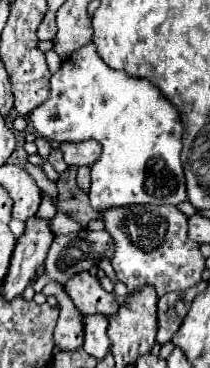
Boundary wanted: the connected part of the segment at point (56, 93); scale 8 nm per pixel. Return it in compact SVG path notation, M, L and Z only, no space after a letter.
M83 45L65 59L57 73L51 75L51 95L49 99L31 111L29 121L39 137L53 139L59 143L95 139L101 143L103 151L99 159L91 165L91 187L89 199L91 207L99 213L111 207L127 205L151 205L151 203L171 203L179 205L187 199L183 169L179 161L183 127L177 109L161 95L155 85L143 79L127 77L121 71L113 71L95 51L95 45Z

